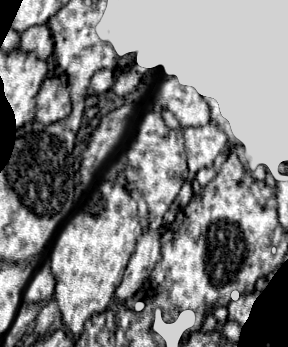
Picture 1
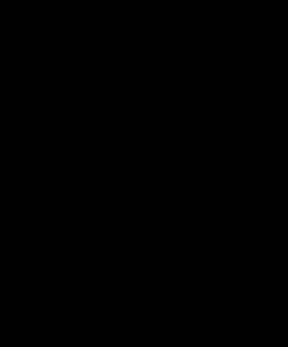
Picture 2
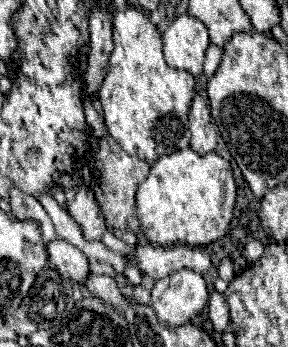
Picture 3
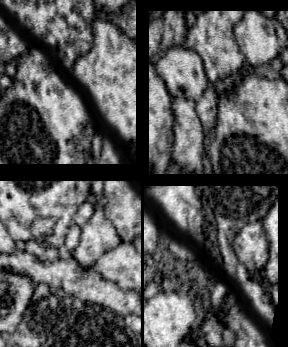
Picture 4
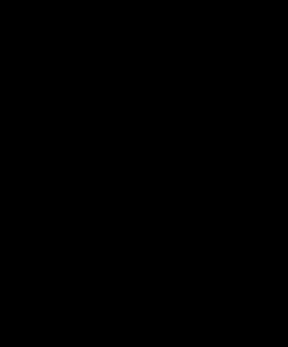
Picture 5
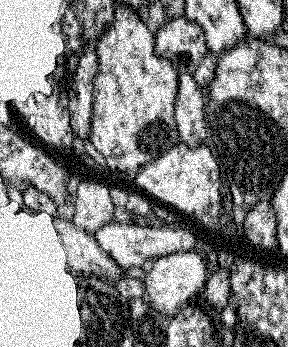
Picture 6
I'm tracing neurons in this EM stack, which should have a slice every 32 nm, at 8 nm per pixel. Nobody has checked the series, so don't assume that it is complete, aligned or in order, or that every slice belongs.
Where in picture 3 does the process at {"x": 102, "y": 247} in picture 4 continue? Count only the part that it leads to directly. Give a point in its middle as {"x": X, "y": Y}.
{"x": 85, "y": 209}

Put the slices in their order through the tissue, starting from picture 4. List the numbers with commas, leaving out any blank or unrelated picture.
4, 1, 6, 3

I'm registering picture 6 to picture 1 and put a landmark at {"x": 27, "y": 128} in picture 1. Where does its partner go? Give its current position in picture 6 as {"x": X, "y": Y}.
{"x": 274, "y": 186}

